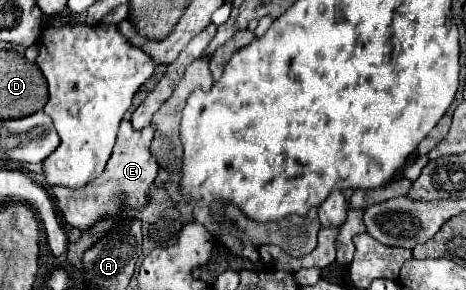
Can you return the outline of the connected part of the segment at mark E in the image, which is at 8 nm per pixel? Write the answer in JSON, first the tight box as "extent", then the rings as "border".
{"extent":[52,122,158,230],"border":[[[122,122],[118,128],[118,138],[114,152],[106,164],[106,170],[102,172],[100,178],[94,182],[78,188],[78,190],[66,190],[66,188],[52,188],[58,208],[64,216],[64,220],[78,228],[78,230],[90,230],[94,228],[102,218],[106,216],[116,216],[126,208],[142,210],[150,198],[150,186],[158,174],[158,164],[156,158],[150,154],[150,142],[154,138],[154,128],[146,126],[142,130],[132,130],[130,122]]]}

